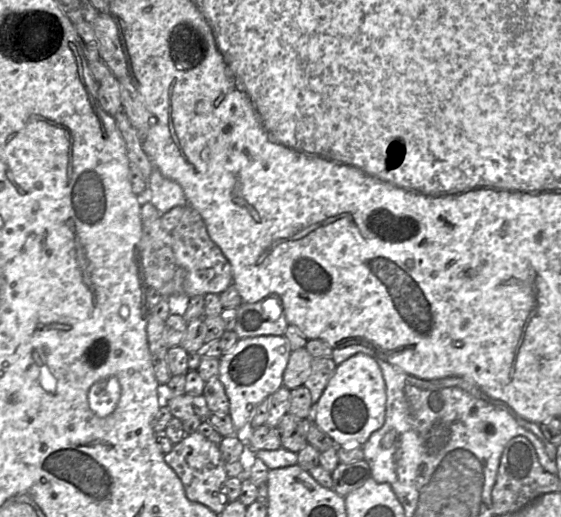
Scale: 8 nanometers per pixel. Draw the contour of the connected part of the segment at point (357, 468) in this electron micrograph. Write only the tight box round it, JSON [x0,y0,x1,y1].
[331,459,370,497]

